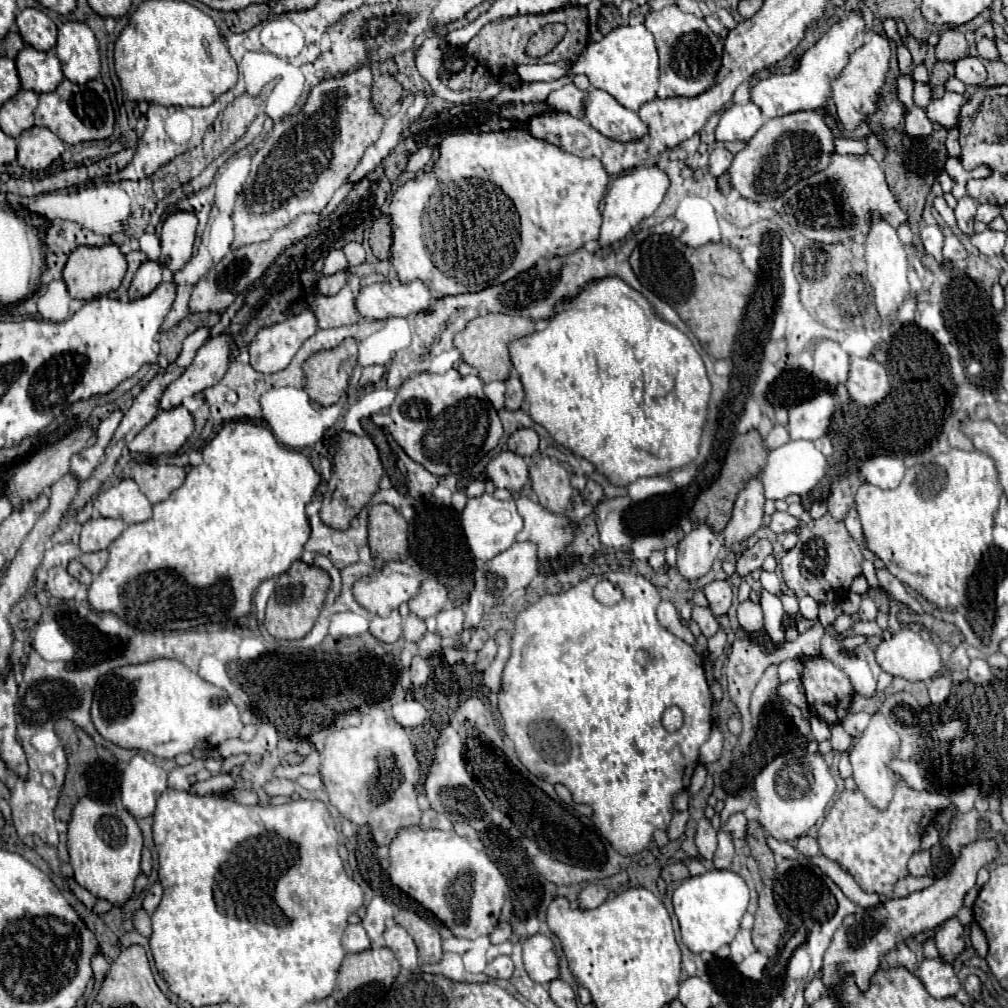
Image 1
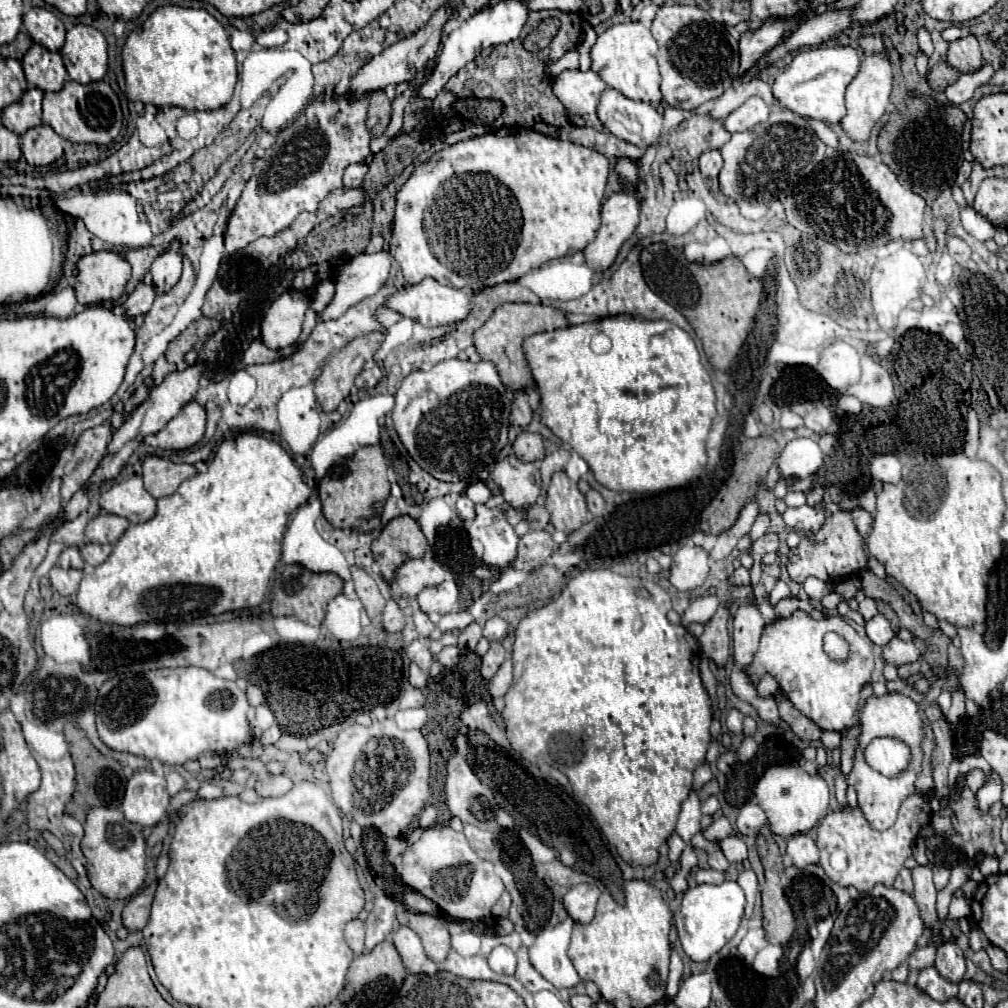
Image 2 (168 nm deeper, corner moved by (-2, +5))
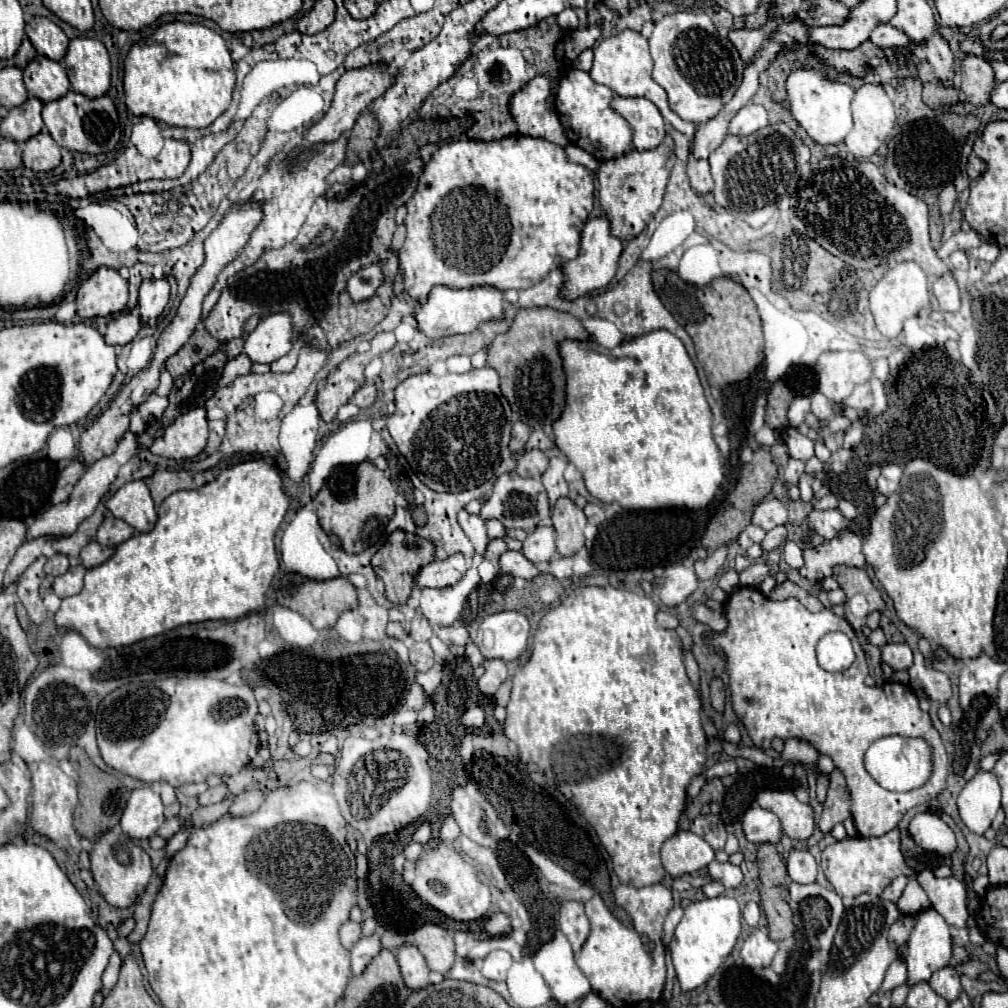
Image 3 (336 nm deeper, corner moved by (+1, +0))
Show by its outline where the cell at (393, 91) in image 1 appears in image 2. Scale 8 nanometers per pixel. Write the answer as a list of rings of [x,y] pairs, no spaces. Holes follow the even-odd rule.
[[[383,89],[371,91],[369,93],[369,113],[367,113],[367,123],[369,131],[373,137],[379,137],[391,119],[391,99]]]

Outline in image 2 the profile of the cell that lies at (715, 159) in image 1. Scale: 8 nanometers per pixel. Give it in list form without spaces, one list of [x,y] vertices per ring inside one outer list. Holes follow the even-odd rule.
[[[717,149],[701,153],[701,157],[699,157],[699,169],[701,169],[703,177],[707,177],[707,179],[717,177],[719,171],[721,171],[721,167],[723,167],[723,157],[721,157],[721,153]]]

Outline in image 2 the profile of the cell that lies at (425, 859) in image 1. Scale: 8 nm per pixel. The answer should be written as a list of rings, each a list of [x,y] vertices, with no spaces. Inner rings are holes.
[[[429,827],[421,839],[411,843],[403,853],[403,869],[399,873],[403,883],[435,901],[453,919],[483,919],[491,915],[493,905],[505,891],[501,877],[491,861],[481,859],[467,837],[451,827]]]

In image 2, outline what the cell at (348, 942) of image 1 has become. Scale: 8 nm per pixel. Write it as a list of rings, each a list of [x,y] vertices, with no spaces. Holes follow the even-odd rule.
[[[359,919],[349,921],[345,927],[345,941],[357,955],[363,953],[363,939],[365,939],[365,923]]]

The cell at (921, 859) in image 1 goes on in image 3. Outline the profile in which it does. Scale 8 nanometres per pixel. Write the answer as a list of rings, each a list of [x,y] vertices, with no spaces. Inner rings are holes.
[[[934,908],[916,914],[916,926],[910,934],[906,956],[908,986],[928,982],[936,970],[948,966],[950,956],[952,938],[946,920]]]

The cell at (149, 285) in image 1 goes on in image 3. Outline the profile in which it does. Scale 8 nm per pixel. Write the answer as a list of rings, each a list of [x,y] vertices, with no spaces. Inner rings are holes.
[[[114,316],[108,324],[104,340],[110,346],[124,346],[138,334],[138,330],[140,330],[138,316]]]

